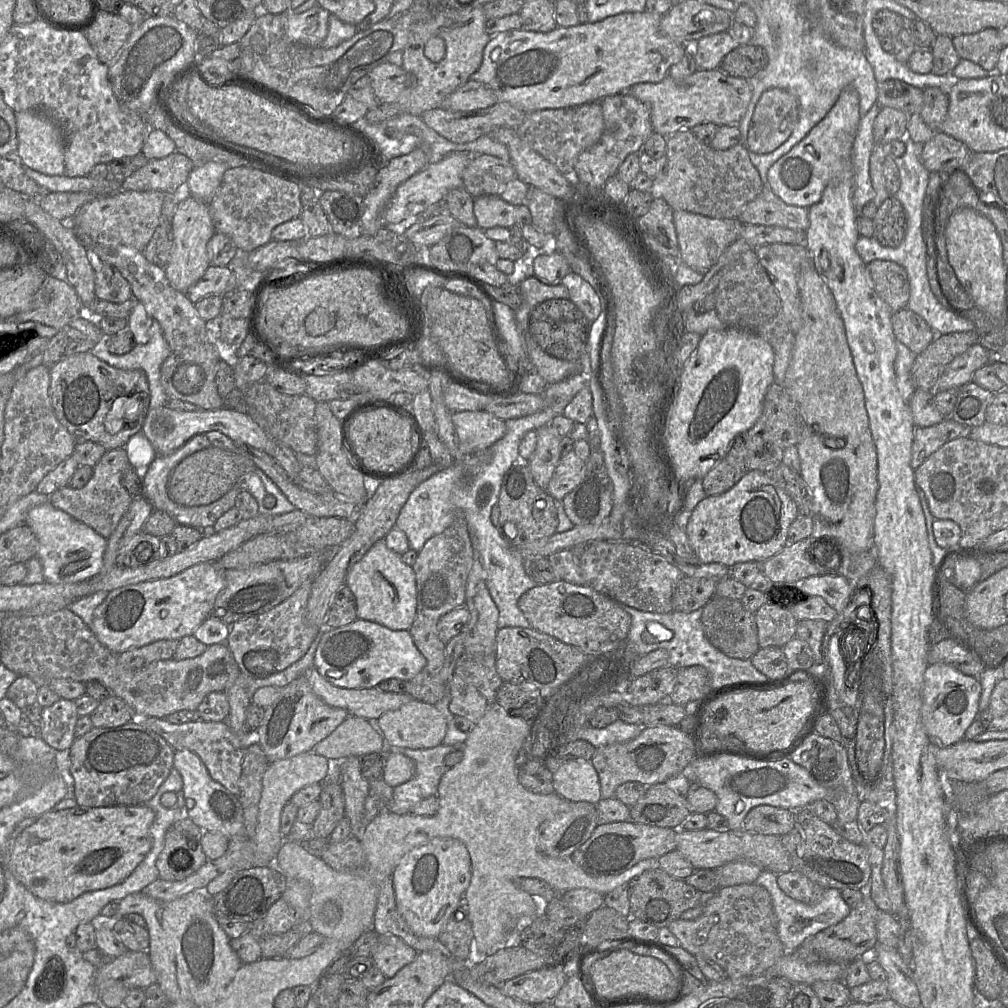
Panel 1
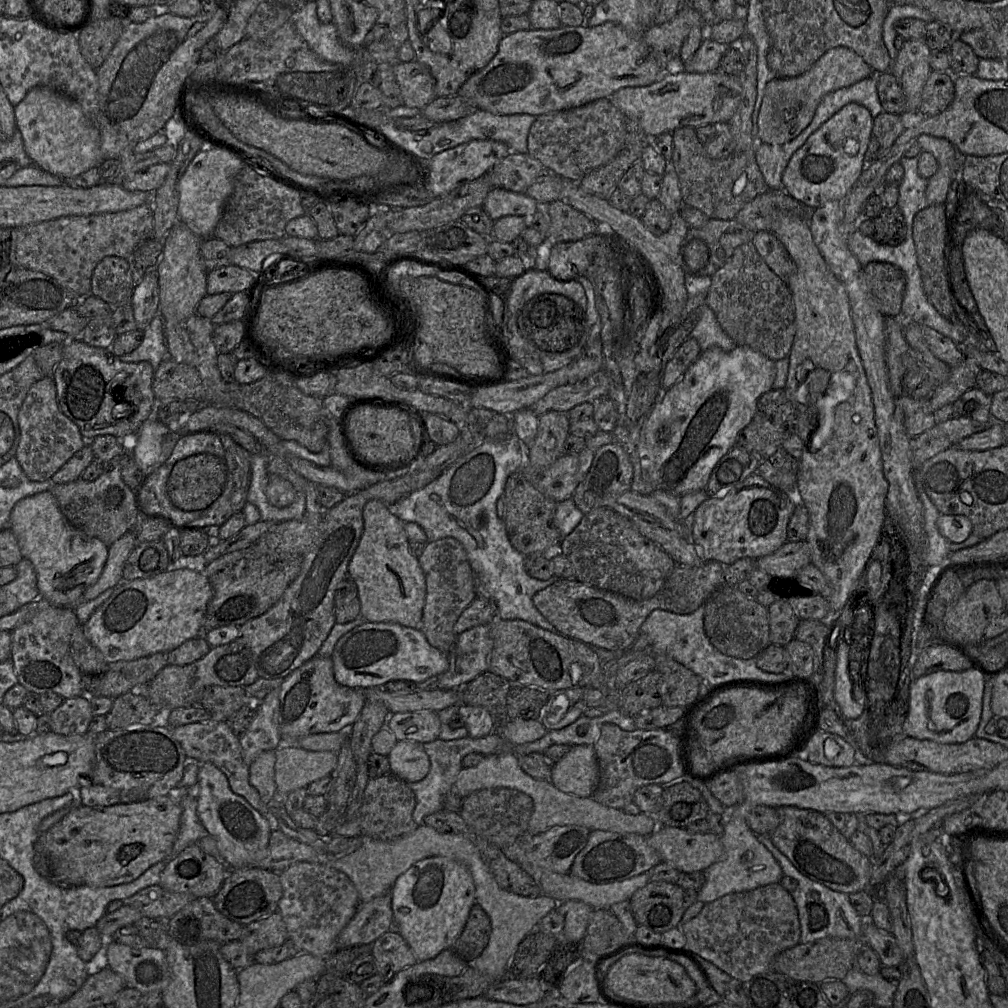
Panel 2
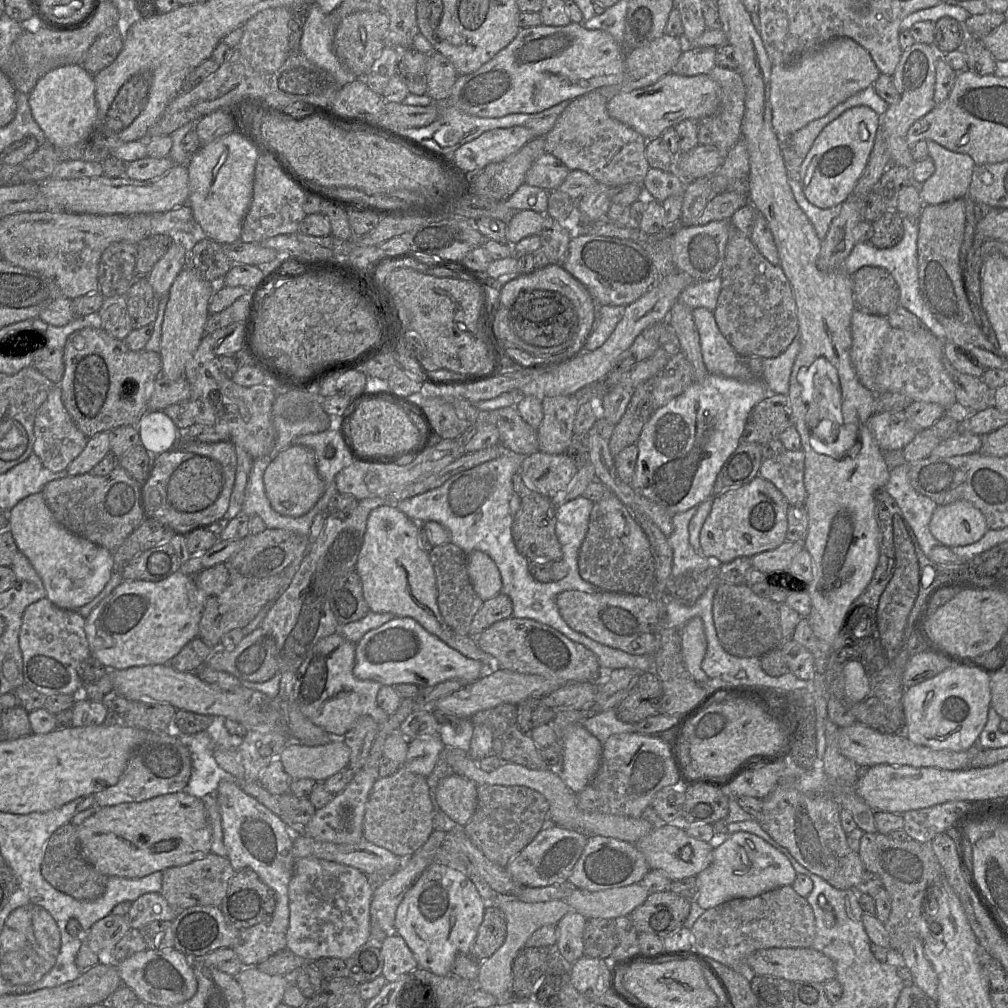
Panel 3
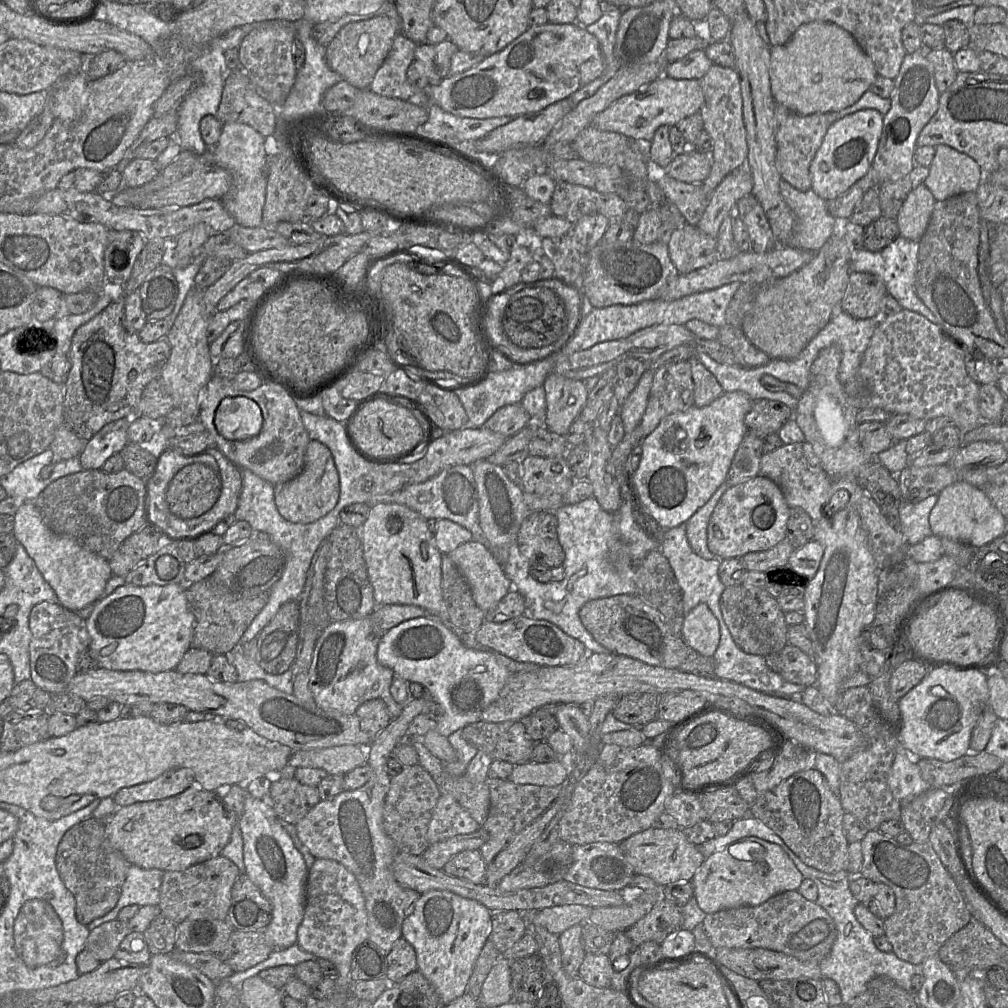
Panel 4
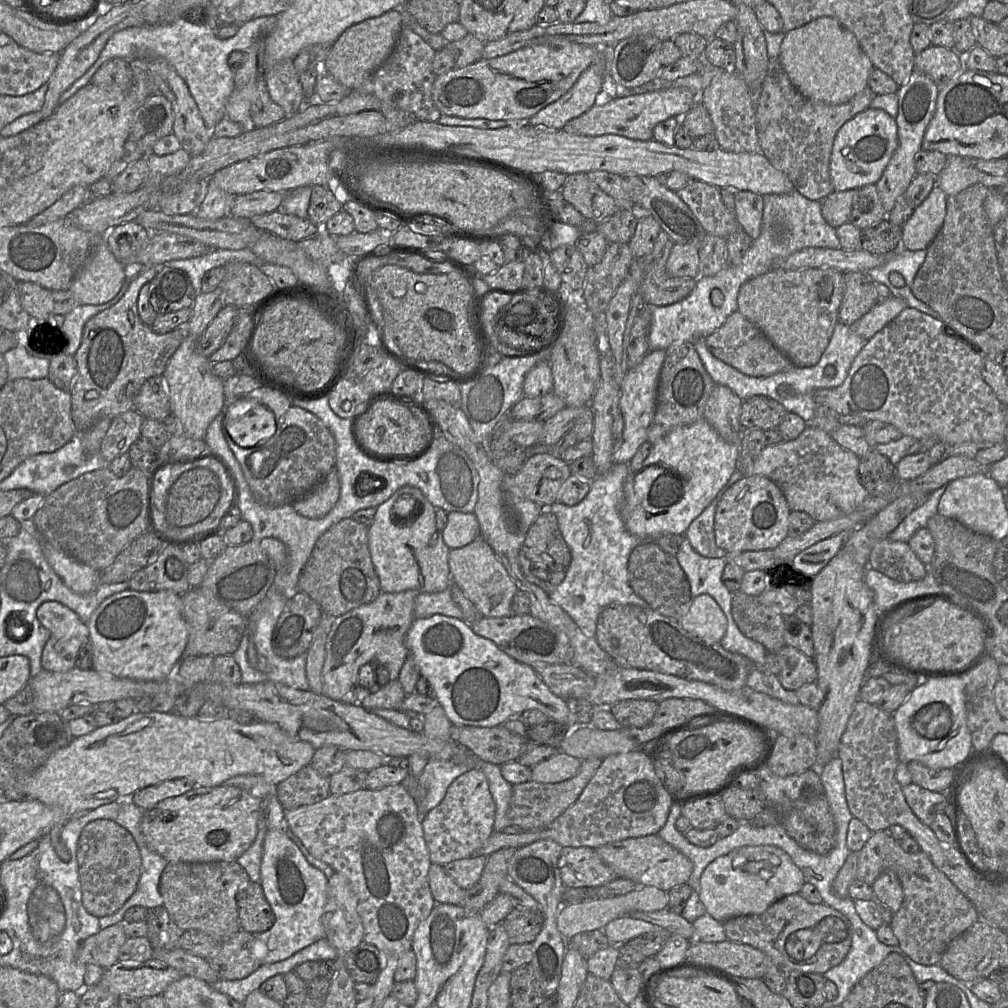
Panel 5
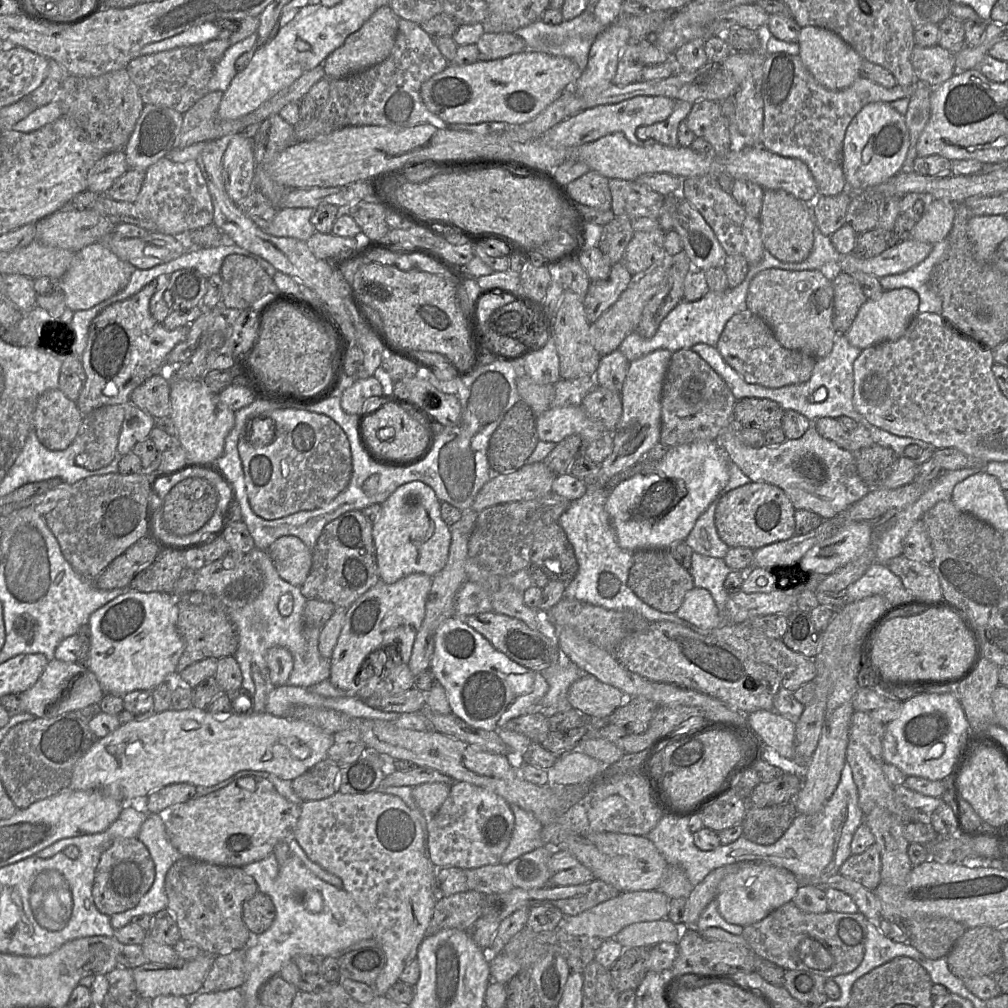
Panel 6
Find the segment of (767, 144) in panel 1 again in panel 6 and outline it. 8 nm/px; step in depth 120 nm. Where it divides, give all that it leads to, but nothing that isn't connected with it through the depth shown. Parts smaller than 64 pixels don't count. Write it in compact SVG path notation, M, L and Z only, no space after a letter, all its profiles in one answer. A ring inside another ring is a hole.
M806 26L801 28L797 43L803 64L823 87L833 91L842 90L860 77L863 58L836 33L823 27Z

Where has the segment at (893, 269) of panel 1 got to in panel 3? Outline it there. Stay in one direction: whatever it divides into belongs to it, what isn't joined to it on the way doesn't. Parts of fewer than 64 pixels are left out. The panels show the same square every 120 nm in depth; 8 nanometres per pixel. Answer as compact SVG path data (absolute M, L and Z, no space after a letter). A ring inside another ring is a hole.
M863 266L851 274L851 280L857 309L887 317L899 306L899 287L885 268Z

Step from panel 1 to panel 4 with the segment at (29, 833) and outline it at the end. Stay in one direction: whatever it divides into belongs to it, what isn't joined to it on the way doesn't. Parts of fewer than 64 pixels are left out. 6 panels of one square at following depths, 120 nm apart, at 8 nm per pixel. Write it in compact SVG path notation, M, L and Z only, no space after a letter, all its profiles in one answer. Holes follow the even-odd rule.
M188 787L175 796L118 808L105 822L105 833L131 865L165 872L184 870L221 855L235 824L237 814L225 804L217 789L199 791Z

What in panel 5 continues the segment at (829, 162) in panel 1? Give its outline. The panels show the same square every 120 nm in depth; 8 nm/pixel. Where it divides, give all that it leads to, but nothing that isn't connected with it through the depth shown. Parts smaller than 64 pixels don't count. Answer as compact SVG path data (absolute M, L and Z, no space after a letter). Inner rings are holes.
M867 108L847 121L837 132L830 157L830 177L834 191L860 189L876 184L898 146L895 118L877 108Z

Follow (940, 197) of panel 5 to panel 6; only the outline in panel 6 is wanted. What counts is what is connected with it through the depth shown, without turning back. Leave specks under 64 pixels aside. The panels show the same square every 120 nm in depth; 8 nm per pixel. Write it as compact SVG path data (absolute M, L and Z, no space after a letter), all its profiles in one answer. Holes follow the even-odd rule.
M934 199L911 232L912 239L938 243L948 236L955 216L955 204L949 200Z

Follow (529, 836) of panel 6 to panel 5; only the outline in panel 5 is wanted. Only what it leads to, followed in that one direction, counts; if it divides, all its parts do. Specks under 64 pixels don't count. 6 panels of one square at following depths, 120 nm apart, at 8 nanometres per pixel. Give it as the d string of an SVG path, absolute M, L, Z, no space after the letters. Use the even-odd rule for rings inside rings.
M479 762L478 767L484 772L489 791L495 803L494 830L501 831L509 826L508 809L513 786L501 775L500 766L490 762Z

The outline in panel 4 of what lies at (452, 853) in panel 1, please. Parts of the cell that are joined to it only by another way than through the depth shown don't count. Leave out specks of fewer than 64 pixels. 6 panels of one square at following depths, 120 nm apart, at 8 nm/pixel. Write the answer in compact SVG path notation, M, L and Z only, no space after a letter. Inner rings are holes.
M430 890L420 894L412 912L402 924L402 937L414 948L417 970L433 986L445 1006L466 993L468 981L481 950L488 941L492 913L481 903L445 890Z

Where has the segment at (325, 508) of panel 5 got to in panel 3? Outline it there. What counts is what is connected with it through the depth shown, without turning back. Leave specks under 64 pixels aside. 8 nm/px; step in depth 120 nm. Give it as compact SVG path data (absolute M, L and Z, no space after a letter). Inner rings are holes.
M291 445L280 452L264 472L264 487L270 505L277 513L290 517L301 517L308 513L325 490L317 471L314 451L305 446Z

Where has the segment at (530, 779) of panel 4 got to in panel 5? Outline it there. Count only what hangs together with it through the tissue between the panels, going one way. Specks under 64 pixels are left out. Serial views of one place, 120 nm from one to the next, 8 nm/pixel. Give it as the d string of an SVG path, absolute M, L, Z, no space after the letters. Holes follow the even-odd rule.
M562 752L531 767L531 781L559 783L573 778L579 771L582 761Z

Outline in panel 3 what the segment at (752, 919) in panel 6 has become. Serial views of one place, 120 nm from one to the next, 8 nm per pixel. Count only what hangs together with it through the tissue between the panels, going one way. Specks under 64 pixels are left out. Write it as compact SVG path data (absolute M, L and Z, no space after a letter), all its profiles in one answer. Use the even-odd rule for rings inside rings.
M735 832L713 850L713 861L697 876L698 894L695 899L704 910L736 898L753 898L782 886L792 886L797 873L780 851L762 838Z

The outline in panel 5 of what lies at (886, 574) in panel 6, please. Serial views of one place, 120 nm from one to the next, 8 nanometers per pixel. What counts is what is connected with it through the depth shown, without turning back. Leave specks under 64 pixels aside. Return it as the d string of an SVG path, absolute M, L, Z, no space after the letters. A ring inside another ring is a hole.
M867 567L864 580L874 593L876 611L887 609L901 600L942 591L932 572L927 572L925 577L918 581L899 582Z

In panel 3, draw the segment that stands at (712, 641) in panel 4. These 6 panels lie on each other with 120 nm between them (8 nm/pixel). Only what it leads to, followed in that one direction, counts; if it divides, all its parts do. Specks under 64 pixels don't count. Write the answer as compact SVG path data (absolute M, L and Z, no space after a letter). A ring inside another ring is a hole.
M696 616L681 629L681 650L684 666L691 677L701 685L710 679L701 668L707 649L703 621Z

